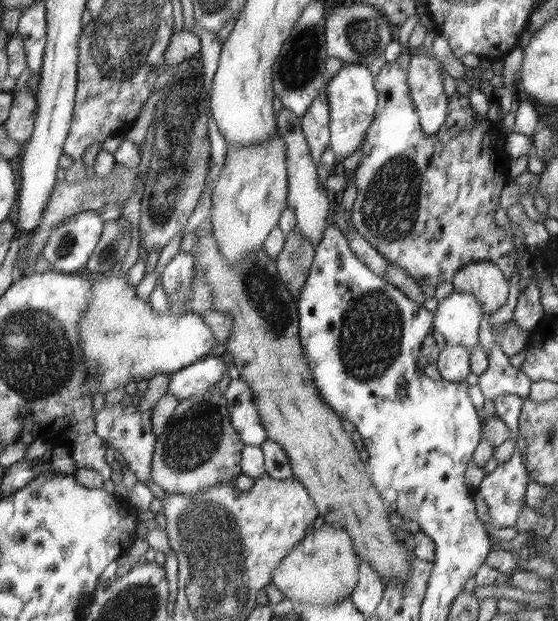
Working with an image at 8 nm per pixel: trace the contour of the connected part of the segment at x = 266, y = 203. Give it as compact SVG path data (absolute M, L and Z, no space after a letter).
M276 132L276 136L270 136L262 144L228 144L227 148L226 162L220 171L218 184L212 190L209 217L212 220L212 234L220 246L222 257L227 263L234 264L242 260L244 254L260 250L270 231L279 225L279 220L283 217L288 192L287 149L280 132Z

